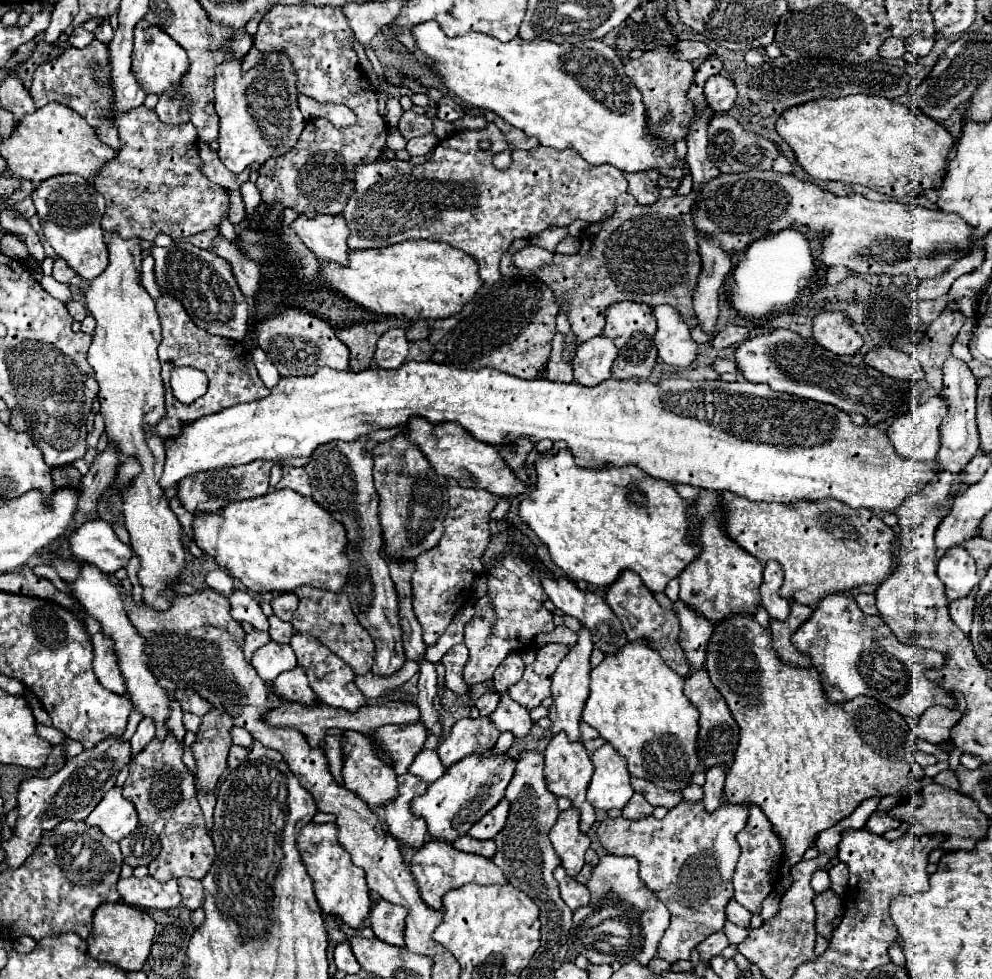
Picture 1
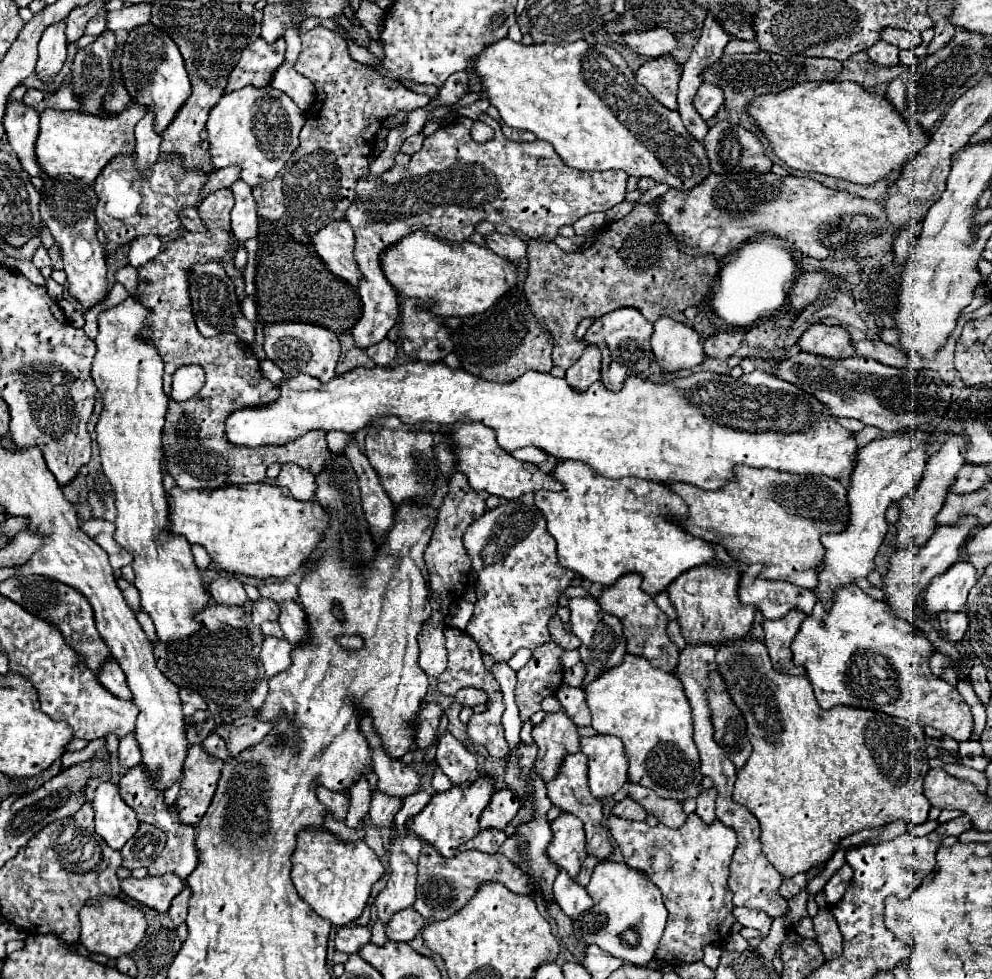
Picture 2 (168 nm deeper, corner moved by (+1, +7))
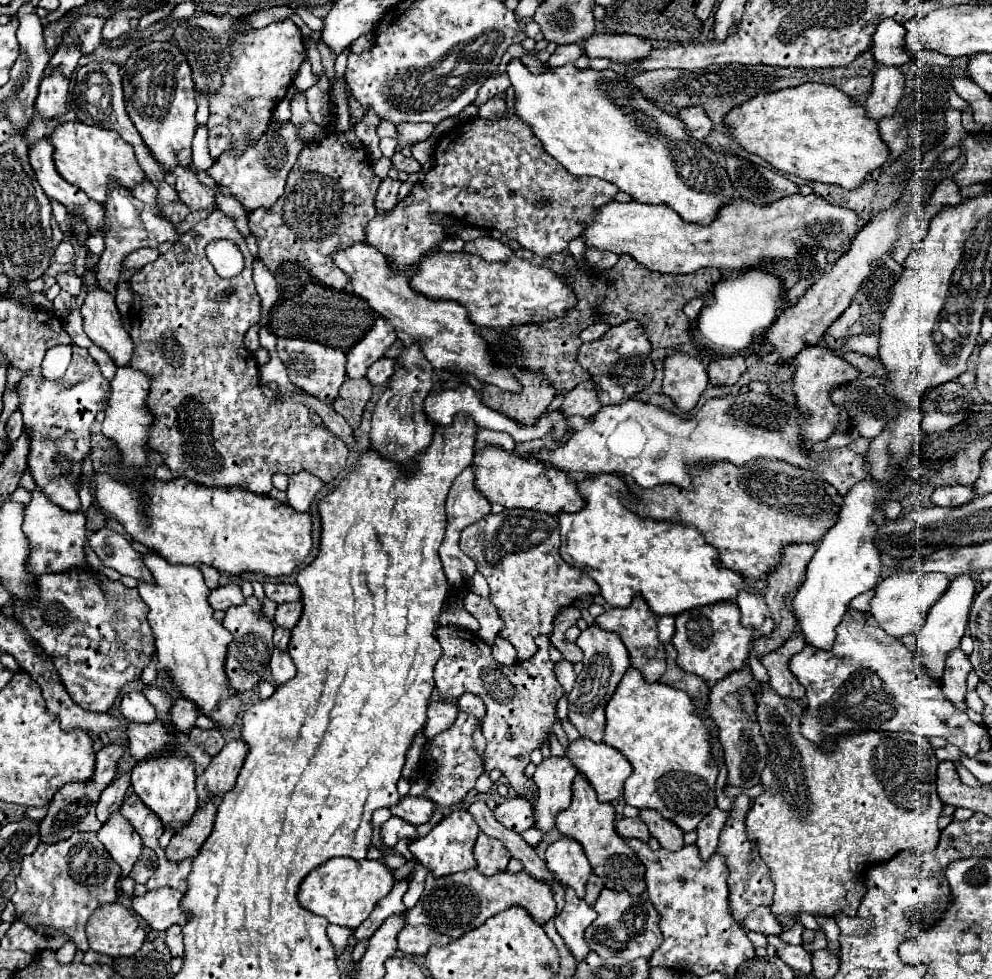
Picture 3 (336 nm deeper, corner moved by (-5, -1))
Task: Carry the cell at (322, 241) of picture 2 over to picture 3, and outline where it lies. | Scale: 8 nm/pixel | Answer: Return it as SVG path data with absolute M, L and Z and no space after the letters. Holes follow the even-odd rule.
M355 243L347 249L337 251L333 255L333 261L349 277L353 293L363 297L371 309L375 309L379 315L389 319L391 325L395 325L397 337L403 341L405 347L419 345L433 369L449 373L473 373L477 379L493 383L505 391L519 391L519 383L511 373L493 367L493 361L487 355L487 343L483 343L483 339L475 331L475 325L469 323L467 309L463 305L459 305L457 301L433 301L411 291L405 273L391 275L391 271L387 271L387 261L383 259L383 255L379 255L379 251L375 251L375 247L367 243Z

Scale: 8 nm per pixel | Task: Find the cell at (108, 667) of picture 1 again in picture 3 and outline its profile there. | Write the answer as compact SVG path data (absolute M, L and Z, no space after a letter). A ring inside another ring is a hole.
M129 691L121 697L121 713L125 719L135 721L135 723L151 723L155 721L155 709L153 705L145 699L143 693L137 691Z

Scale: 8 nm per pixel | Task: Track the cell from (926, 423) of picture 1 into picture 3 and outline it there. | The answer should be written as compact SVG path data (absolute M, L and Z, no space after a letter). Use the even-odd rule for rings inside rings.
M891 475L895 483L883 483L873 477L855 483L845 495L845 505L839 513L839 521L821 539L817 553L807 565L807 577L799 591L795 593L795 617L799 619L799 629L805 633L809 645L819 649L831 649L835 643L835 627L841 623L853 597L875 589L881 573L881 553L875 545L877 533L887 521L885 513L877 503L887 501L887 497L899 493L907 485L907 475Z

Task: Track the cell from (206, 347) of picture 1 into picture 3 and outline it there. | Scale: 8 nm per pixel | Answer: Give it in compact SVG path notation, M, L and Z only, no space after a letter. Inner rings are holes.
M215 209L207 219L183 233L167 253L161 253L157 261L135 271L131 277L133 305L129 311L129 335L135 343L131 367L149 371L155 379L149 393L149 407L157 417L155 431L151 433L151 449L161 453L173 477L185 477L191 483L207 487L241 487L253 493L269 493L273 489L273 473L293 475L299 471L309 471L323 483L331 483L345 469L347 445L327 427L313 425L303 403L295 399L267 399L259 387L255 355L243 345L243 331L261 321L259 295L251 277L253 261L255 257L235 227L235 219ZM219 237L231 239L245 255L245 269L237 277L219 277L205 255L205 245ZM225 289L233 289L233 295L225 297L223 303L219 297Z

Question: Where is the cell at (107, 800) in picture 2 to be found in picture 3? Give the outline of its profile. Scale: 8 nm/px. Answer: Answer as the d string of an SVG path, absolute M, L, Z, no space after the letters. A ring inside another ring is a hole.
M115 811L107 819L107 823L101 825L97 835L99 835L99 841L105 845L105 849L109 851L109 855L113 857L113 861L121 865L121 873L125 877L131 871L137 857L141 855L143 841L139 833L119 811Z

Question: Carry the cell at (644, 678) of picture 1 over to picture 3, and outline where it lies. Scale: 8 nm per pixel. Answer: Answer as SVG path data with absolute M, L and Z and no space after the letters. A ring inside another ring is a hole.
M629 667L621 683L617 685L615 695L605 707L605 717L607 721L603 731L603 743L619 749L633 765L633 773L623 789L625 803L637 809L655 809L669 821L677 823L685 833L695 829L701 819L711 811L711 807L715 807L715 779L719 767L709 755L709 733L703 727L703 721L695 715L691 697L659 681L649 683L637 669Z

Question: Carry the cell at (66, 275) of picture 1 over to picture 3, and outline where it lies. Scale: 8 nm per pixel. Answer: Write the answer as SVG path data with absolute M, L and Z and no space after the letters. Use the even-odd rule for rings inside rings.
M63 241L63 243L57 247L57 251L55 251L55 261L61 263L61 265L73 263L73 257L75 257L75 253L73 253L73 245L71 245L69 241Z

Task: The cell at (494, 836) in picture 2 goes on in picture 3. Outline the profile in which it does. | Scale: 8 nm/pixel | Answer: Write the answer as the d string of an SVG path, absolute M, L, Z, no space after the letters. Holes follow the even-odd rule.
M485 833L479 835L473 853L477 859L477 869L483 875L493 875L495 871L503 871L511 859L511 853L503 845L503 841L489 837Z

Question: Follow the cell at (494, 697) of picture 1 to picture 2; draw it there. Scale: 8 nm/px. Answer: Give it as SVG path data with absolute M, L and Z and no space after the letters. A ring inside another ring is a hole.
M459 689L455 693L455 699L459 705L467 705L467 707L475 707L481 703L487 703L487 693L481 689Z

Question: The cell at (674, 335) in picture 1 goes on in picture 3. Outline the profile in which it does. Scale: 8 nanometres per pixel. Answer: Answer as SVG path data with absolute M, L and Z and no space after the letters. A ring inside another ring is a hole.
M669 353L663 359L663 393L669 395L683 411L689 411L699 401L709 377L699 357L689 353Z

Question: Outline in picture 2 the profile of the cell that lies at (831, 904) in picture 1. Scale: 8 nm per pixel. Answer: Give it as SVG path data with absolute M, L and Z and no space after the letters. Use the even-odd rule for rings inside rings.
M825 907L825 909L819 909L817 917L813 919L813 925L815 925L815 941L819 943L823 955L825 955L825 961L833 961L841 955L843 951L843 937L839 933L839 927L837 927L837 921L835 917L831 915L831 911Z

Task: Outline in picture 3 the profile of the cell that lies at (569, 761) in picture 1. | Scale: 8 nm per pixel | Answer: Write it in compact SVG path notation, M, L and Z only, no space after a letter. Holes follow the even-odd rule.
M577 773L573 781L573 801L567 809L559 811L557 815L557 829L561 835L579 841L587 853L587 859L593 867L593 873L605 879L605 887L615 891L629 891L635 895L645 893L645 867L637 859L637 855L625 845L623 837L615 831L615 809L611 803L599 803L595 789L585 779L585 775Z

